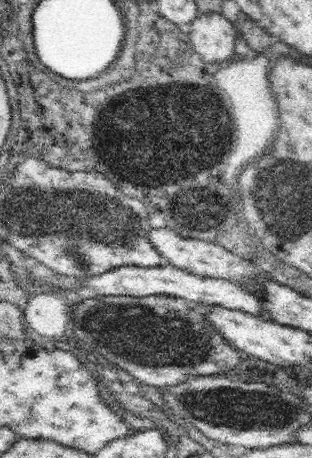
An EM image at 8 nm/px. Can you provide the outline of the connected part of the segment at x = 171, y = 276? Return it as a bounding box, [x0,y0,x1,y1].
[89,264,259,315]

